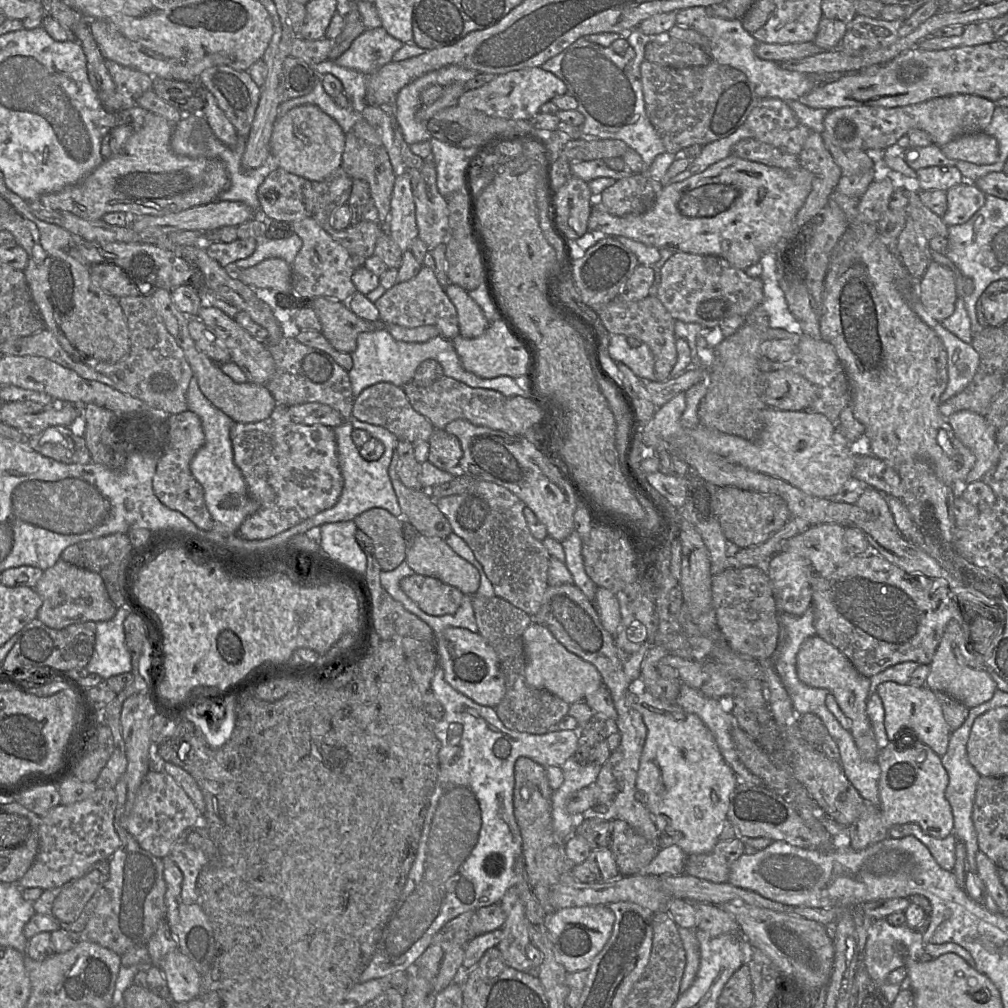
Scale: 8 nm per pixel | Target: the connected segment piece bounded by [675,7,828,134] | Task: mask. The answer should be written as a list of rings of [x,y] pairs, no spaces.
[[[692,7],[675,13],[676,25],[692,28],[707,38],[707,53],[713,61],[721,65],[728,65],[743,72],[753,84],[758,98],[777,98],[787,103],[795,113],[800,123],[811,131],[822,133],[823,121],[828,110],[813,109],[802,104],[798,99],[808,94],[817,85],[816,78],[800,72],[783,69],[778,63],[763,60],[756,56],[755,47],[758,42],[752,34],[747,32],[740,19],[727,20],[707,14],[705,7]]]

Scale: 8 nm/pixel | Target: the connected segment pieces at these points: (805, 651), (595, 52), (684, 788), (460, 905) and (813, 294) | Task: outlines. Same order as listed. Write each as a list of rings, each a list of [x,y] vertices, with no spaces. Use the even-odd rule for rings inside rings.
[[[817,635],[802,643],[797,655],[796,669],[798,678],[805,685],[827,689],[833,694],[841,711],[851,721],[851,734],[861,757],[866,761],[877,761],[880,749],[866,709],[870,678],[859,673],[843,653]]]
[[[637,27],[626,34],[626,39],[635,50],[633,60],[626,60],[611,47],[603,47],[581,37],[543,63],[541,68],[562,80],[567,87],[566,94],[577,100],[577,111],[585,117],[580,127],[583,137],[625,142],[640,155],[647,173],[647,168],[654,159],[666,152],[660,136],[646,114],[640,75],[640,66],[645,60],[645,46],[653,38],[643,34]]]
[[[628,690],[627,702],[642,715],[647,727],[636,788],[639,800],[651,814],[659,832],[659,848],[676,845],[687,856],[710,853],[719,842],[731,795],[737,786],[733,770],[721,755],[714,736],[697,715],[685,711],[676,703],[665,703],[649,692],[636,695]]]
[[[437,666],[437,668],[435,669],[434,676],[431,681],[431,688],[435,697],[442,704],[445,710],[443,718],[441,720],[436,721],[433,725],[434,733],[440,741],[440,750],[438,754],[440,765],[439,774],[434,791],[432,793],[432,796],[430,797],[429,808],[426,813],[426,818],[423,825],[421,838],[418,844],[416,857],[408,873],[404,889],[401,893],[400,899],[394,911],[392,912],[390,918],[386,923],[386,926],[382,931],[381,937],[376,945],[374,954],[369,964],[359,977],[359,983],[363,983],[375,978],[381,978],[389,974],[396,973],[398,971],[406,970],[431,945],[433,936],[449,921],[465,912],[476,911],[480,908],[500,903],[507,890],[515,884],[514,866],[517,859],[522,855],[522,838],[517,821],[515,819],[513,808],[515,762],[520,757],[527,757],[545,768],[550,766],[562,767],[568,759],[574,756],[578,747],[578,730],[558,730],[553,732],[547,732],[541,735],[536,735],[518,732],[506,728],[501,722],[501,720],[498,718],[495,708],[477,704],[467,696],[455,690],[450,684],[448,684],[444,678],[444,671],[440,666]],[[487,857],[492,857],[492,859],[497,861],[497,863],[501,865],[501,870],[495,871],[494,874],[485,874],[483,870],[483,862]]]
[[[831,200],[792,239],[785,239],[774,250],[777,260],[777,279],[782,288],[789,311],[799,322],[802,335],[821,339],[821,305],[825,291],[825,278],[833,249],[847,230],[847,220],[840,207]]]

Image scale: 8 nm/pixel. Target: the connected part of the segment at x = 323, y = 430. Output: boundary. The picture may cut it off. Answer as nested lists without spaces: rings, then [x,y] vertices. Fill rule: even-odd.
[[[277,404],[265,420],[235,422],[230,430],[234,462],[244,477],[249,495],[258,503],[257,511],[239,529],[239,536],[247,540],[271,538],[332,508],[344,487],[333,428],[294,423],[289,407]]]

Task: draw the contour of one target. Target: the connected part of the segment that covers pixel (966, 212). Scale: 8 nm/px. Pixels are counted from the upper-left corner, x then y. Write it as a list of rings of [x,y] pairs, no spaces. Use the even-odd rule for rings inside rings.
[[[968,181],[947,190],[946,196],[947,211],[942,220],[948,227],[966,223],[986,201],[986,195]]]

